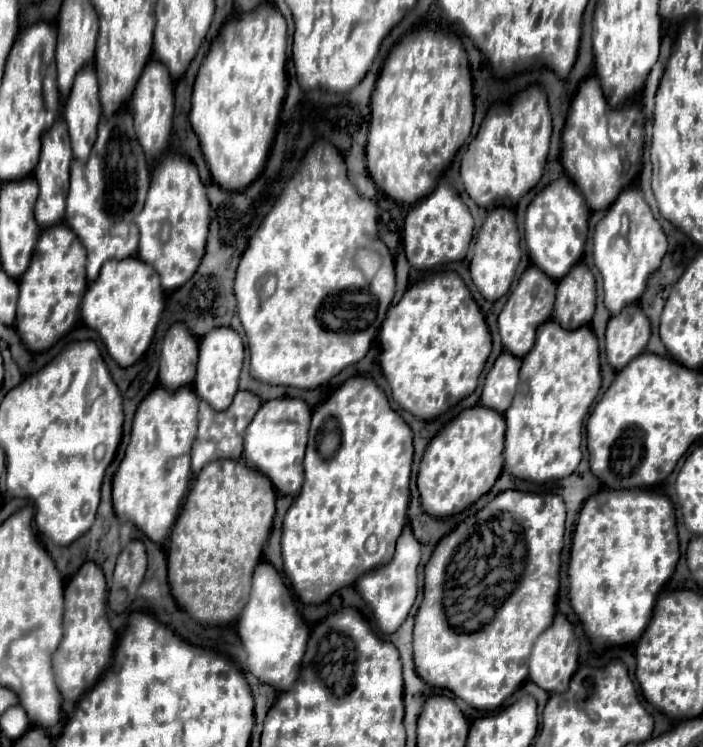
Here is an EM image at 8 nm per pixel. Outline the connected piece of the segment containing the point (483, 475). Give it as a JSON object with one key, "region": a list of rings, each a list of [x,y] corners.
{"region":[[[485,406],[463,410],[429,442],[417,486],[421,494],[421,506],[429,516],[445,518],[471,506],[475,500],[485,496],[495,480],[503,472],[503,450],[505,450],[505,418]]]}

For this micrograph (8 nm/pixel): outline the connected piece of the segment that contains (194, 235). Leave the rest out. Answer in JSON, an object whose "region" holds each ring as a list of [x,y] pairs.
{"region":[[[165,156],[151,176],[151,188],[145,200],[143,212],[137,216],[141,230],[137,256],[153,266],[161,278],[163,290],[181,288],[201,264],[205,256],[205,242],[209,232],[209,202],[205,186],[199,180],[195,164],[187,156]]]}

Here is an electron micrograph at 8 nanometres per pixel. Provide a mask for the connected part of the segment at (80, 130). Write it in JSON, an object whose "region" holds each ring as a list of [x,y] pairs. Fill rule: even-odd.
{"region":[[[91,64],[77,74],[73,90],[65,100],[63,116],[67,120],[67,128],[73,144],[73,158],[87,162],[93,142],[97,138],[97,124],[101,118],[97,76]]]}

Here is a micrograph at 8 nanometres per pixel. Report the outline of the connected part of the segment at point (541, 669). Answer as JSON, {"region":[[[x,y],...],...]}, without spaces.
{"region":[[[557,614],[553,624],[539,636],[539,640],[533,646],[529,658],[529,680],[535,682],[545,692],[563,694],[569,688],[569,680],[577,670],[577,654],[579,654],[579,644],[573,634],[573,626],[565,620],[565,616]]]}

